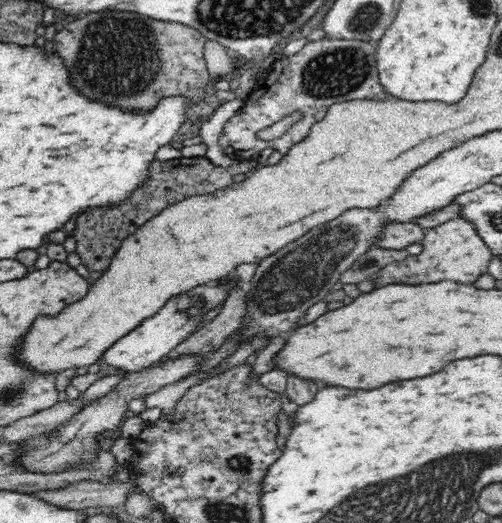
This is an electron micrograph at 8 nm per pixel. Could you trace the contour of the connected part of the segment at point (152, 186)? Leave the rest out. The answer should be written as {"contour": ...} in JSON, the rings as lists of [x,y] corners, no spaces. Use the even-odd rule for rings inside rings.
{"contour":[[[182,156],[166,162],[154,160],[148,166],[148,172],[150,172],[148,178],[140,186],[137,186],[127,199],[120,201],[118,205],[108,206],[108,208],[86,210],[78,216],[76,230],[74,230],[77,243],[75,253],[80,256],[81,264],[86,265],[90,271],[98,270],[98,272],[105,273],[110,260],[114,258],[114,254],[118,252],[122,242],[130,237],[130,234],[134,234],[140,226],[144,226],[146,220],[155,218],[164,207],[191,195],[210,194],[234,183],[232,176],[253,172],[260,166],[256,158],[252,158],[252,160],[233,158],[232,164],[227,167],[218,167],[205,156],[192,158]]]}

